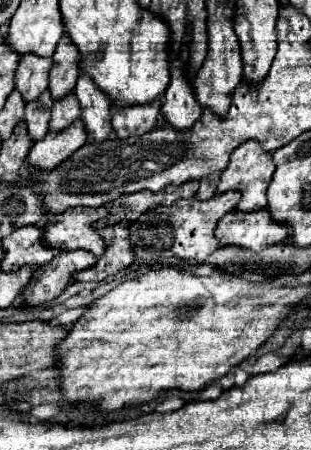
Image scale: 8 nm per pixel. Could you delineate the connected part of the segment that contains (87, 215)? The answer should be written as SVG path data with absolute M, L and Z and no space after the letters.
M107 207L97 209L69 209L55 217L55 223L47 225L43 237L49 245L55 245L59 251L75 251L85 249L95 257L101 257L105 251L103 237L93 229L93 223L107 217Z

